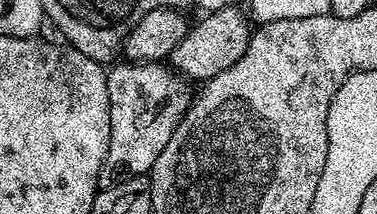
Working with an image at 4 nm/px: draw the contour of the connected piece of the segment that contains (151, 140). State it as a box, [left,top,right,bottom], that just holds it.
[105,61,195,181]

